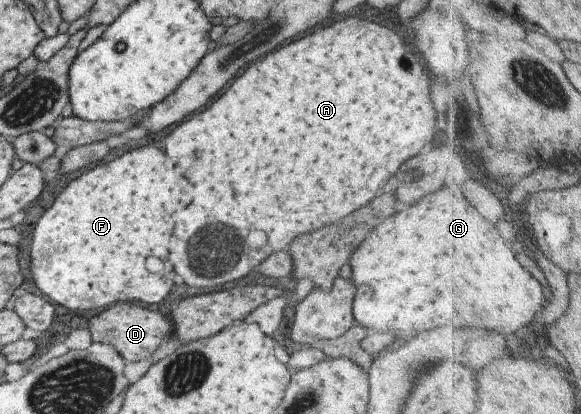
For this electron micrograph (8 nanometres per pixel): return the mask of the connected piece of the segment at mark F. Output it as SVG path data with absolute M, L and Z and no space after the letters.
M142 146L135 150L130 150L121 154L121 157L115 158L105 164L99 164L83 174L79 174L77 178L73 178L71 182L61 190L61 193L55 198L53 204L44 212L40 220L35 224L33 228L33 234L31 234L31 242L29 246L30 266L29 273L33 284L39 289L44 296L47 296L51 302L55 302L67 310L99 310L99 308L105 308L119 302L141 302L141 304L157 304L170 294L171 287L173 286L173 268L167 260L167 250L165 250L165 244L167 244L167 238L171 236L171 230L173 230L173 220L171 216L169 218L145 218L143 214L145 212L151 212L151 208L147 210L147 200L149 200L149 192L151 192L151 184L155 182L153 174L155 170L153 168L163 168L163 152L157 150L155 146Z

